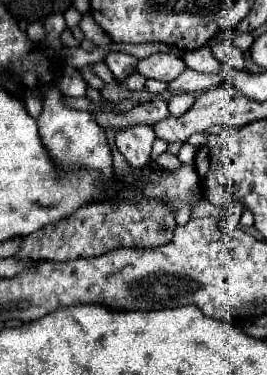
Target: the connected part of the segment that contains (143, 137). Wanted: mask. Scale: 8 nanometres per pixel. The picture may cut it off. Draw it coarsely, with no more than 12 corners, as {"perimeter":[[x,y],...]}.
{"perimeter":[[150,125],[116,131],[126,161],[144,167],[152,161],[156,135]]}

